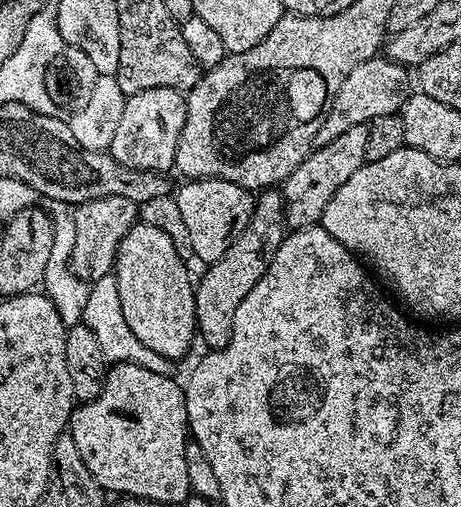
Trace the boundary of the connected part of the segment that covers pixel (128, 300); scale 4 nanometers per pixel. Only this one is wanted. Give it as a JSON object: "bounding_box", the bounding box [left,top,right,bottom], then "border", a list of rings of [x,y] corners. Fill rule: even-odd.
{"bounding_box":[114,222,196,360],"border":[[[137,222],[132,225],[127,233],[121,238],[120,245],[116,247],[116,259],[114,261],[114,275],[116,277],[116,285],[118,286],[118,302],[122,302],[122,318],[126,318],[126,326],[130,326],[130,330],[134,334],[134,338],[138,338],[138,342],[142,342],[150,351],[155,352],[157,357],[164,358],[169,356],[170,359],[176,360],[179,356],[184,356],[188,352],[190,342],[196,336],[196,295],[195,285],[192,277],[188,272],[189,265],[182,258],[178,258],[178,250],[174,250],[174,242],[170,242],[167,234],[162,234],[162,230],[157,230],[155,226],[150,226],[143,222]]]}

